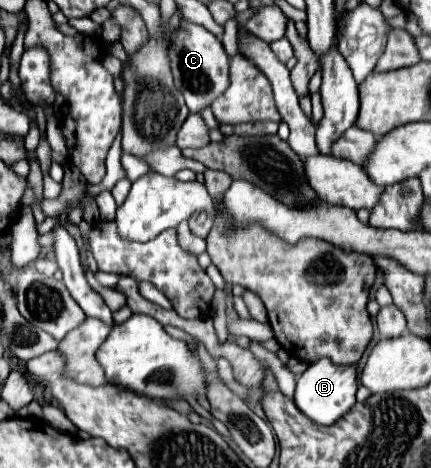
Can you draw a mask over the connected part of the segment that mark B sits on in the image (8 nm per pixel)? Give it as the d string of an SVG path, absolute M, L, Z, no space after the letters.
M319 359L313 365L307 367L307 371L297 381L295 391L295 405L305 413L311 421L319 425L333 425L337 423L345 413L351 411L355 405L355 393L357 393L357 371L353 365L333 365L329 359Z

